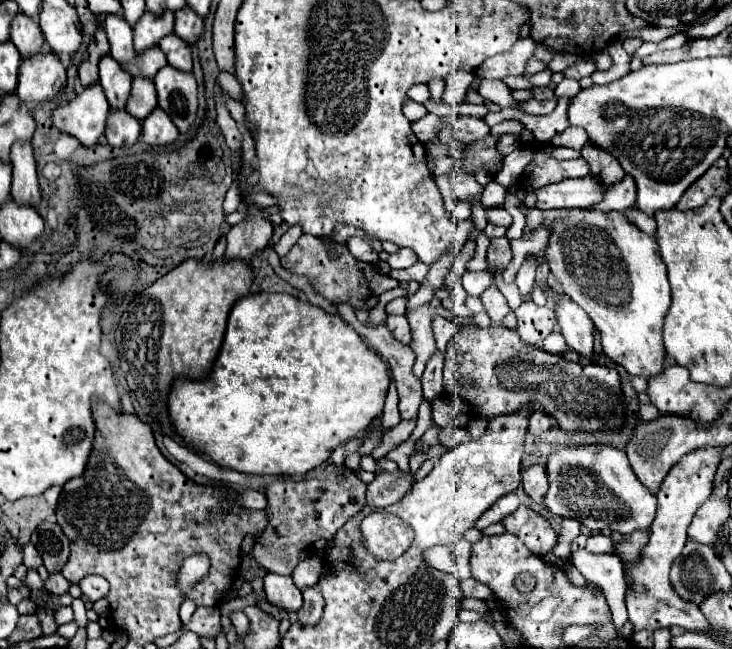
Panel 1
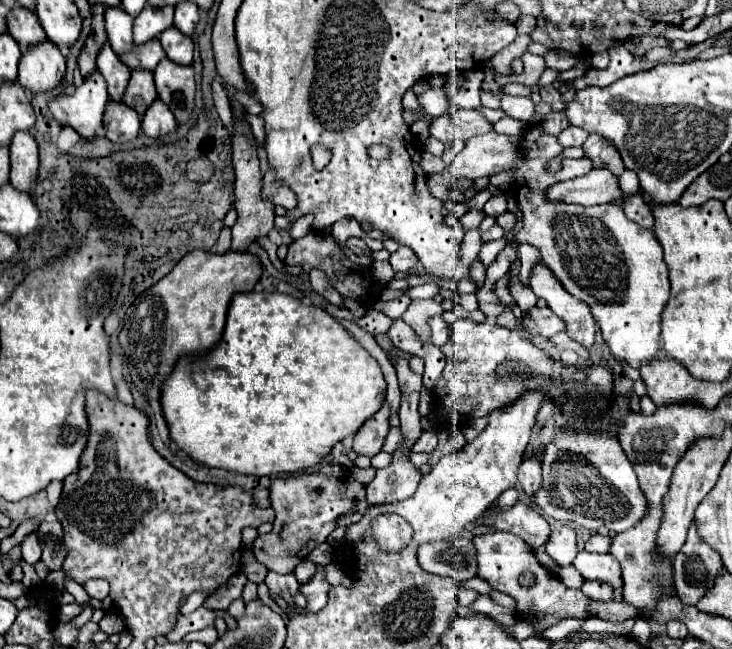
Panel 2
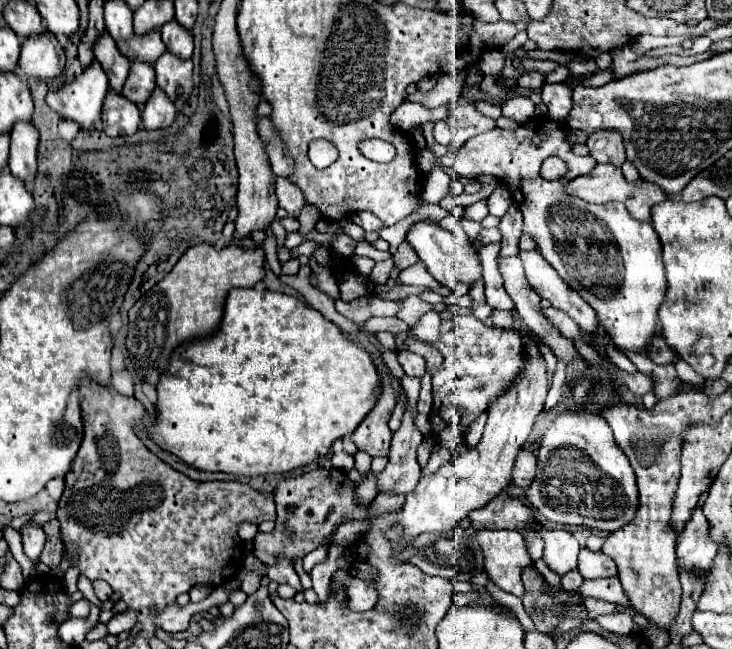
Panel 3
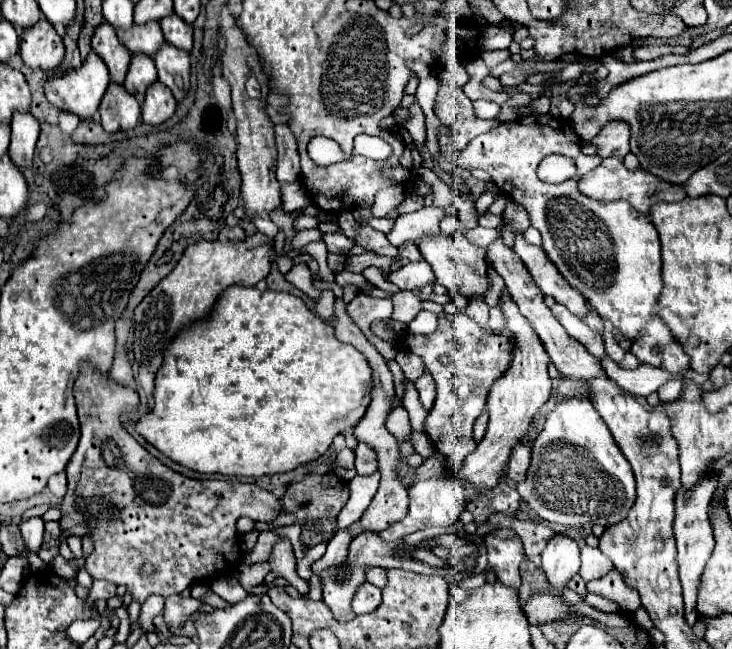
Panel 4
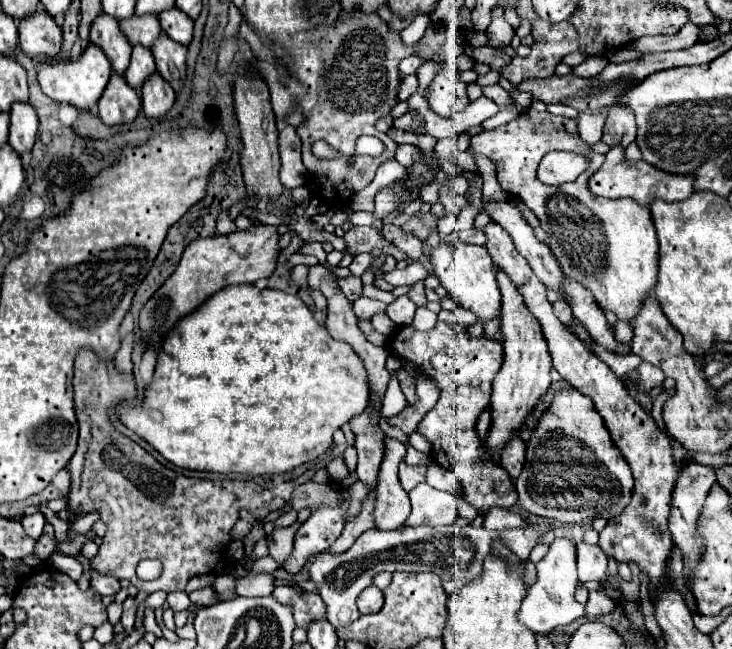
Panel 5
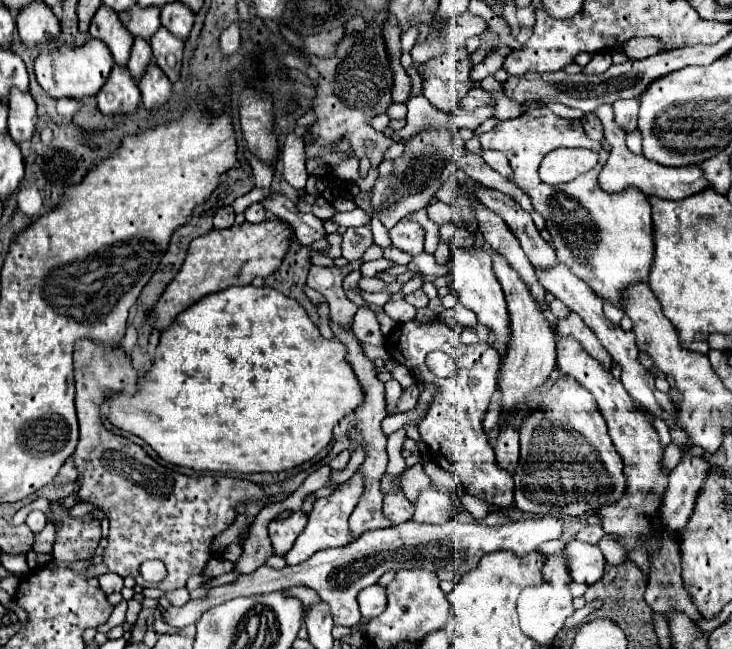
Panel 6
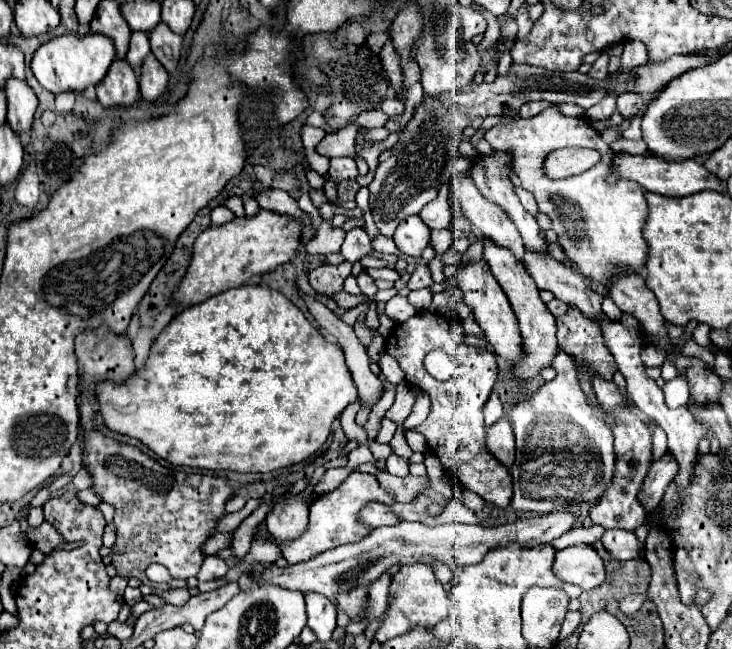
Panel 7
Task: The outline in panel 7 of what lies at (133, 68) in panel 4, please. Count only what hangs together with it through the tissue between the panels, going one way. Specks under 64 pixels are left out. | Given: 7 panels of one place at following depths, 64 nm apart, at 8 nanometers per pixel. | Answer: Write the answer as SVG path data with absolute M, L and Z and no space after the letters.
M132 32L132 40L130 40L130 50L128 50L128 64L134 68L136 74L140 74L142 62L144 58L150 54L150 42L148 36L144 36L142 32Z

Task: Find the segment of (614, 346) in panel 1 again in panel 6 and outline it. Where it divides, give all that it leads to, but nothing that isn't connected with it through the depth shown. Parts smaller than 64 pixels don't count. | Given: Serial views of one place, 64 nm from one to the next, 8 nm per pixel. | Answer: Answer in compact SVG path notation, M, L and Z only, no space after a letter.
M546 106L530 108L522 116L500 122L494 130L480 136L484 150L504 152L512 168L512 184L530 196L532 206L546 220L546 230L552 236L552 244L558 262L566 264L572 274L584 280L604 302L624 308L624 290L646 284L652 260L652 216L650 202L638 192L606 194L598 188L598 172L606 162L606 154L600 152L598 164L586 174L566 184L544 184L538 178L538 162L554 148L588 148L594 150L596 142L584 136L580 120L566 120L550 112Z

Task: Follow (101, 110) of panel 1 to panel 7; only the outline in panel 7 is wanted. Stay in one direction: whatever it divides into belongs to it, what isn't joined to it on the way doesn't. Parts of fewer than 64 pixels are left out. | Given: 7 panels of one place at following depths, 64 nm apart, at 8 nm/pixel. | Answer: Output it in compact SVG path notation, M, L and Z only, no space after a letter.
M68 34L68 36L58 36L52 38L50 42L42 44L34 58L32 58L32 72L36 76L36 80L52 94L62 94L62 92L84 92L88 86L96 86L102 82L102 78L106 76L112 60L114 60L112 52L112 44L108 44L108 40L104 40L104 36L96 36L96 34L88 34L88 36L76 36L76 34Z

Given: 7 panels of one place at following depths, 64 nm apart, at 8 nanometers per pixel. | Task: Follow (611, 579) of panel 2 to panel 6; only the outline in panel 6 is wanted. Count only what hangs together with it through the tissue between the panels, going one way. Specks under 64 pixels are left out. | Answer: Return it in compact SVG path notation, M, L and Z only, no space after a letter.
M568 542L566 552L570 558L570 570L574 582L582 582L590 586L602 578L606 558L598 546L584 542Z

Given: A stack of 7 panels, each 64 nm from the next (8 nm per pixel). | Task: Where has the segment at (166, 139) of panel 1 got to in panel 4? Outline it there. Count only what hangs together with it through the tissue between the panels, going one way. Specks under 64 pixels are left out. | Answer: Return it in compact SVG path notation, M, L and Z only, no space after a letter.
M154 82L146 90L146 100L142 104L142 120L150 126L158 126L172 118L176 112L176 100L168 88L164 88L160 82Z

